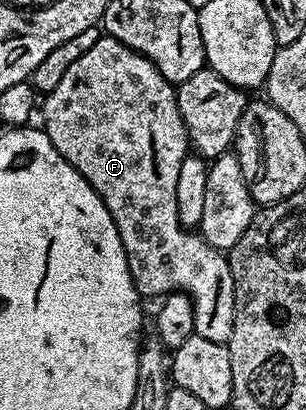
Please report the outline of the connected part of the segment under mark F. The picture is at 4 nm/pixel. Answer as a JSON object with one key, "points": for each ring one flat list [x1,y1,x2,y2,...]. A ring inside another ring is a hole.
{"points":[[102,37,93,47,86,49,86,53,82,53,82,57,78,57,78,61,74,61,74,65,70,65,70,70,62,76,62,81,58,81,58,85,54,85,54,89,47,92,43,99,44,123,42,122,42,130,50,137,54,149,58,149,58,153,62,153,62,157,66,157,66,161,70,161,70,165,74,165,74,169,78,169,78,173,82,173,82,177,86,177,86,181,92,186,94,193,98,193,98,197,102,197,102,205,106,205,106,209,118,229,118,237,122,241,122,249,126,253,130,277,134,281,136,292,141,297,148,297,148,295,163,297,174,291,184,292,185,295,192,298,196,334,206,337,206,341,227,344,230,333,234,333,234,313,236,312,234,277,230,273,228,256,225,252,214,249,195,230,181,225,178,217,178,169,182,169,182,161,190,153,190,144,186,125,182,121,182,113,178,113,176,87,173,83,166,81,166,77,162,77,162,73,158,73,158,69,145,55,140,55,134,49,122,45,117,39]]}

